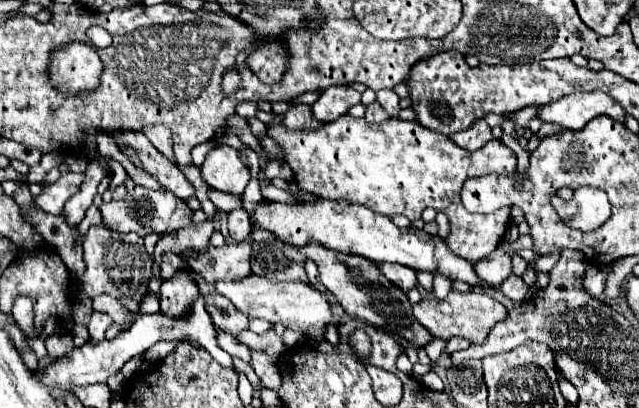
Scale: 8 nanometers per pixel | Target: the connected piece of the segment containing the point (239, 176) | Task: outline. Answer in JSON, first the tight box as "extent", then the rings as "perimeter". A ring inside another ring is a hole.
{"extent":[201,145,249,195],"perimeter":[[[227,145],[215,147],[207,153],[201,165],[203,181],[221,193],[243,195],[243,189],[249,183],[249,169],[241,163],[239,153]]]}

